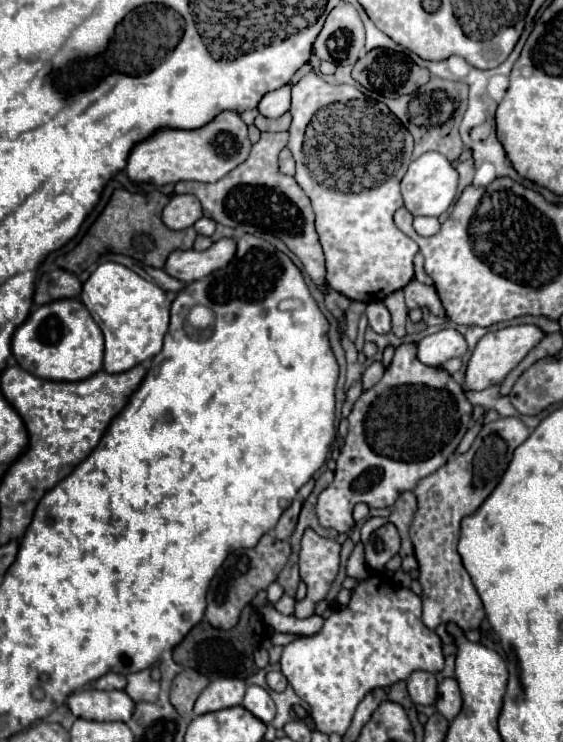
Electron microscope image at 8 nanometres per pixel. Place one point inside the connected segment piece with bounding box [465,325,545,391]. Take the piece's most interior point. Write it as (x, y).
(499, 352)

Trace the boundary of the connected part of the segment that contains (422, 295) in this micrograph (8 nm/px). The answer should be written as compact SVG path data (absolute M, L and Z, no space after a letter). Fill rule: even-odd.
M411 281L405 289L405 303L409 309L415 309L415 307L427 307L433 315L439 315L439 317L445 317L443 313L443 305L437 297L437 293L433 291L433 285L423 285L419 281ZM423 289L429 289L429 291L423 291Z

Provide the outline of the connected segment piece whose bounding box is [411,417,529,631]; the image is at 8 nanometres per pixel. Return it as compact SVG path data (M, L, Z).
M505 417L493 423L485 423L475 437L467 453L453 455L443 467L419 481L415 495L419 509L411 525L411 541L415 547L415 559L419 563L419 583L423 587L423 623L435 629L439 623L457 623L461 629L479 629L485 611L483 603L465 571L457 553L459 523L465 515L471 515L491 495L501 481L513 451L529 437L529 429L519 417Z

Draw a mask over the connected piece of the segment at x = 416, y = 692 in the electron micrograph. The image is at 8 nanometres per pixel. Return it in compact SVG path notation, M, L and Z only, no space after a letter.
M415 671L407 679L407 691L413 703L417 705L433 705L437 701L437 679L433 673Z

